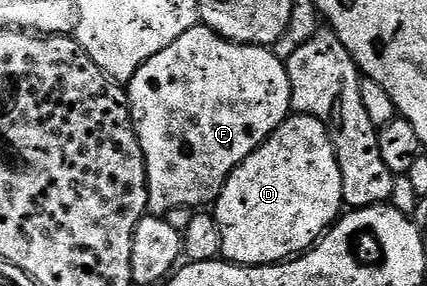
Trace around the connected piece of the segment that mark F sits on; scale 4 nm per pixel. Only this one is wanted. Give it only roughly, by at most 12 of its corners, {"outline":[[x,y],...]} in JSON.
{"outline":[[202,25],[126,84],[147,210],[214,204],[292,114],[271,47]]}

